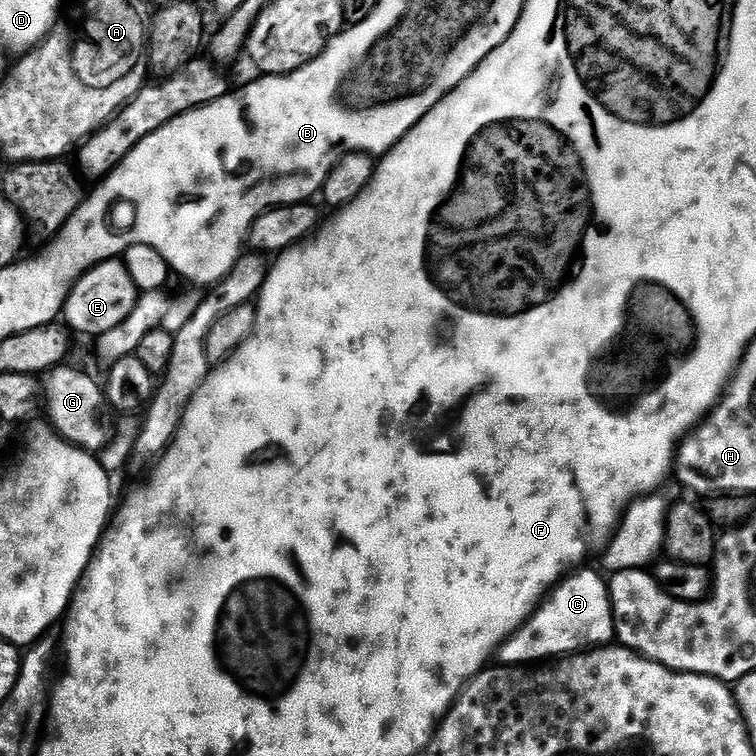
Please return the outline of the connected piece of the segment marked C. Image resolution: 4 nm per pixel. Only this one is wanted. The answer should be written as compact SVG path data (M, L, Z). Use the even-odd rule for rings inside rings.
M573 571L567 578L561 580L540 607L532 613L532 617L500 647L498 660L501 665L530 666L535 662L546 662L551 658L559 658L581 650L608 646L613 643L612 601L608 597L605 577L600 577L596 572L584 571Z

